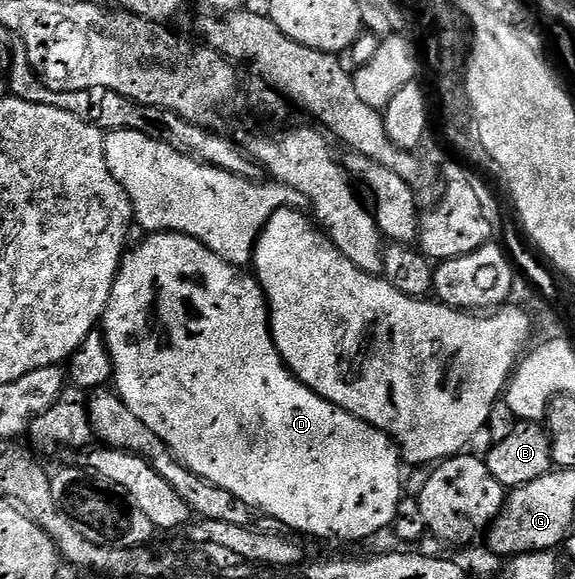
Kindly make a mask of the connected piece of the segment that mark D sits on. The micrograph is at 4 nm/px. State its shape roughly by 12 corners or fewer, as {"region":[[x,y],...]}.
{"region":[[183,233],[100,322],[128,411],[310,537],[389,530],[390,434],[274,346],[249,272]]}

